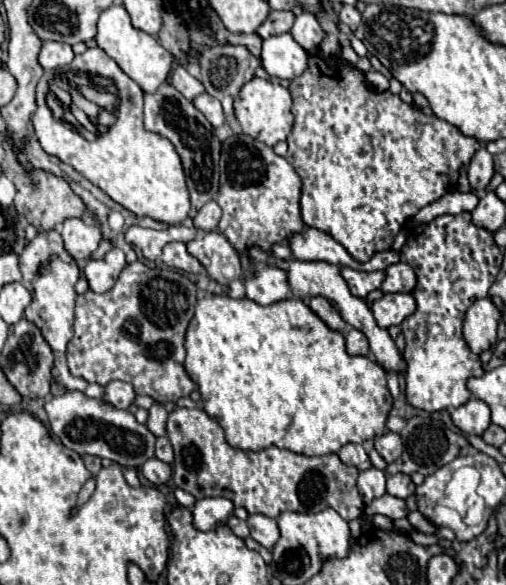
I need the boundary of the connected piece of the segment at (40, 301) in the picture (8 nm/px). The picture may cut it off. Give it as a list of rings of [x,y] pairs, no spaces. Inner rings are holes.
[[[51,229],[51,231],[45,231],[45,233],[37,233],[35,239],[25,245],[25,249],[19,257],[19,267],[21,267],[21,273],[23,273],[21,283],[33,295],[31,305],[25,309],[25,317],[27,317],[27,321],[31,321],[39,327],[39,331],[43,333],[45,341],[49,343],[49,347],[53,351],[53,357],[55,357],[53,369],[51,369],[53,379],[63,389],[85,391],[89,383],[83,381],[81,377],[73,377],[69,373],[67,357],[65,357],[67,355],[67,343],[73,337],[73,309],[75,309],[75,299],[77,299],[75,283],[81,275],[75,259],[65,251],[61,235],[55,229]]]

